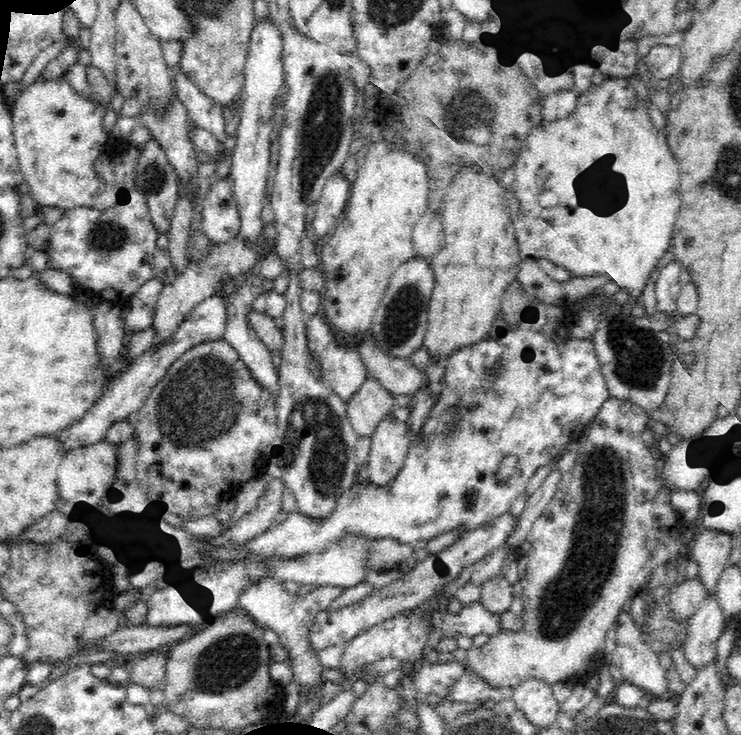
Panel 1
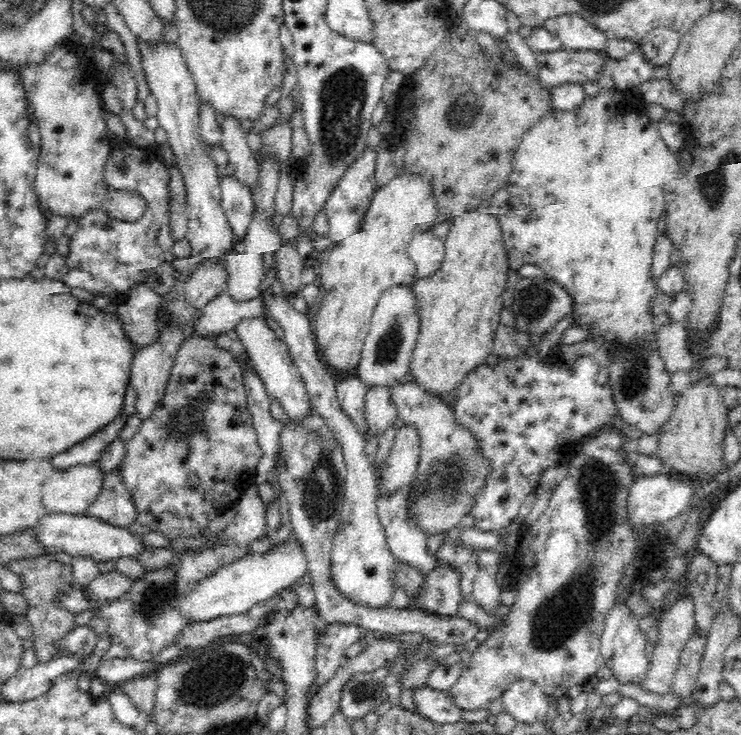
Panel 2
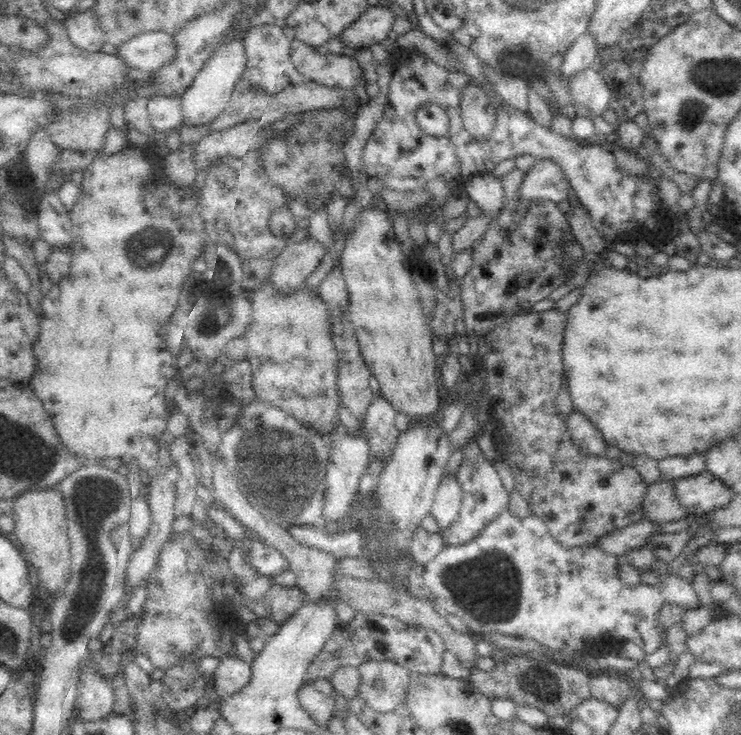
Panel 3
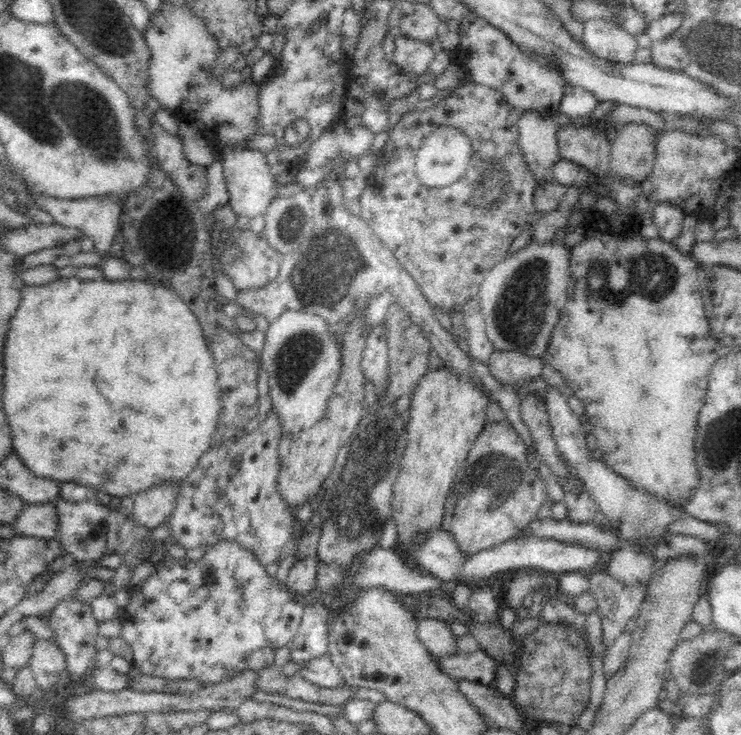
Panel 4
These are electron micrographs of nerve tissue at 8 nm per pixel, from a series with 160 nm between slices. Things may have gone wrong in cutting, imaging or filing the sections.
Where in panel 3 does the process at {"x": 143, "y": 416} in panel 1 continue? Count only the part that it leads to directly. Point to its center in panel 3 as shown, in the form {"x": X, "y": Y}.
{"x": 582, "y": 498}

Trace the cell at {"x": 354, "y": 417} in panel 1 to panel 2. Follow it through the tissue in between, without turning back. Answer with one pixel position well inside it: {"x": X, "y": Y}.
{"x": 379, "y": 412}

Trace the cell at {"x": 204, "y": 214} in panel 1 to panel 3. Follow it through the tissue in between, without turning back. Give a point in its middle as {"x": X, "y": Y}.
{"x": 545, "y": 181}

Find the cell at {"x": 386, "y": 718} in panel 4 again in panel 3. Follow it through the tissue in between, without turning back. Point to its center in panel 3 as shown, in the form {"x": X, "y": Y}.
{"x": 317, "y": 697}

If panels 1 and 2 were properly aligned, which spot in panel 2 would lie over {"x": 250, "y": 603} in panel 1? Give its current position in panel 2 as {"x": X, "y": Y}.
{"x": 248, "y": 612}

